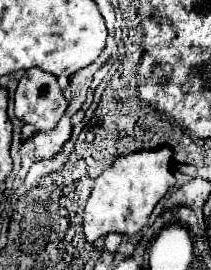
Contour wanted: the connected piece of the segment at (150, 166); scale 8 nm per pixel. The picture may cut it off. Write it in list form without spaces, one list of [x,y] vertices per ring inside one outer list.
[[[169,147],[129,153],[115,161],[115,167],[103,171],[103,183],[93,185],[89,201],[83,211],[83,227],[89,243],[109,233],[135,235],[141,231],[155,205],[175,185],[173,177],[173,151]]]

